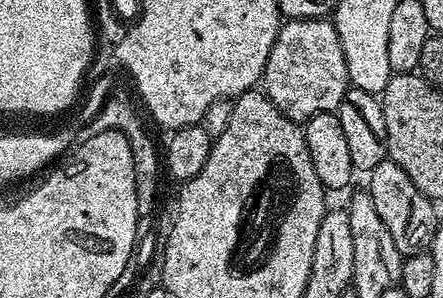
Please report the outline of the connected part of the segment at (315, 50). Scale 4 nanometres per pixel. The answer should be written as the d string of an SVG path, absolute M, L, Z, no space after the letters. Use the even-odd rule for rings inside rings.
M287 19L276 34L272 54L262 71L261 91L278 109L295 122L305 122L316 114L337 112L347 88L351 87L348 66L333 19Z

